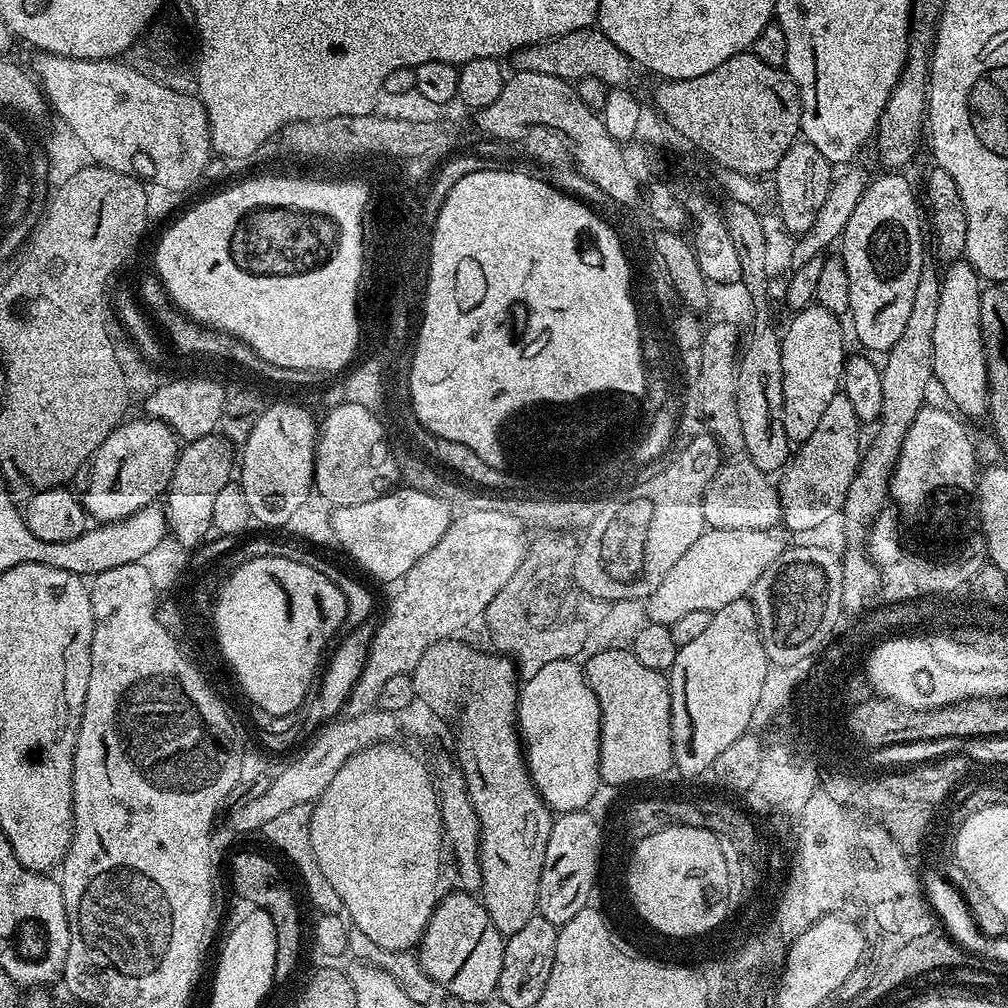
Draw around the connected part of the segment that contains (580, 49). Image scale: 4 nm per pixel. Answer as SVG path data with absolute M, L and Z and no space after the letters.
M593 26L582 30L570 31L569 34L558 35L540 44L520 48L510 58L512 70L516 72L550 74L569 82L577 82L586 77L596 77L609 88L627 87L634 78L636 66L606 34Z

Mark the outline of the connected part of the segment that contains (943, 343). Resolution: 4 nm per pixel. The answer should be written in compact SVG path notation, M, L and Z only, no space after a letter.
M952 262L947 268L948 273L946 270L940 281L938 315L934 321L932 375L938 388L940 384L941 390L948 395L947 403L961 417L984 418L988 416L988 375L980 325L982 281L967 262Z

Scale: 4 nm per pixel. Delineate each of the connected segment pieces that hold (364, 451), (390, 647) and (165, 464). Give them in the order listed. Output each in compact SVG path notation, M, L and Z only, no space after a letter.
M328 408L326 414L328 417L319 425L316 438L314 488L319 499L340 507L354 506L358 502L374 502L374 498L393 491L401 480L396 477L392 461L388 460L387 452L384 452L384 445L380 444L380 429L382 428L377 427L376 420L372 419L364 408Z
M472 512L472 516L463 516L452 521L434 546L424 557L408 571L408 583L405 591L400 594L400 599L392 606L392 613L383 613L382 620L376 625L369 656L366 658L365 668L350 690L349 696L343 705L343 715L355 716L356 713L371 709L380 703L382 685L389 678L398 674L410 674L418 666L418 658L430 650L440 640L450 640L461 635L460 631L472 619L483 617L486 606L494 602L494 594L506 586L508 576L488 576L488 568L505 568L511 570L522 566L522 558L526 558L528 545L524 543L524 536L520 536L520 524L516 520L508 520L508 516L500 516L500 512Z
M143 418L144 420L125 419L102 442L100 449L90 461L92 473L88 476L88 493L83 493L82 503L85 512L93 521L109 524L112 520L121 520L142 510L147 504L155 504L167 493L168 484L176 469L176 459L180 456L181 441L170 426L160 420Z

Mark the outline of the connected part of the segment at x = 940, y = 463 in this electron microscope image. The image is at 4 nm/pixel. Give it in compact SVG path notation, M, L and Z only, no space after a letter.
M921 408L906 434L896 469L892 471L890 496L897 505L912 504L920 492L940 488L940 484L978 484L976 448L964 429L965 421L944 408Z

